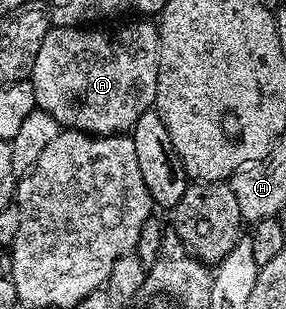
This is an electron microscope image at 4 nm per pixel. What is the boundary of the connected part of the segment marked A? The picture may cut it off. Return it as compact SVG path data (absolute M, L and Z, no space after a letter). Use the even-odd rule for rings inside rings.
M135 18L132 24L123 24L120 28L103 28L107 26L80 26L77 28L57 28L52 26L45 34L41 42L41 50L37 50L37 58L33 58L33 70L29 81L33 86L35 95L35 107L38 111L48 112L57 123L60 129L73 132L87 132L91 136L118 136L130 133L134 128L137 118L141 114L152 111L155 107L155 95L157 94L157 74L159 73L159 29L150 19Z

